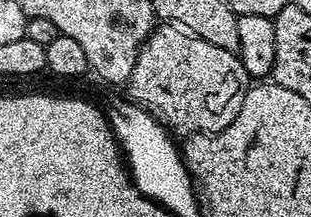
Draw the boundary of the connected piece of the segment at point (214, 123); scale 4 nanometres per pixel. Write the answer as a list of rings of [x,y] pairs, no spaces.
[[[166,23],[156,24],[151,30],[151,36],[139,48],[137,63],[133,67],[131,77],[125,82],[126,96],[132,102],[157,115],[168,130],[183,133],[182,135],[219,133],[225,127],[229,127],[229,123],[237,119],[241,103],[245,103],[248,88],[249,78],[238,52],[225,47],[213,47],[213,43],[201,39],[196,33],[189,33],[177,25]]]

